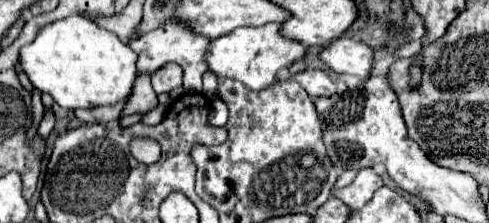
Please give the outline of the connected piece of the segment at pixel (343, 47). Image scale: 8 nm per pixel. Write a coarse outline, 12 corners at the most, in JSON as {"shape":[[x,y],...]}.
{"shape":[[339,37],[319,51],[335,73],[367,79],[373,49]]}

